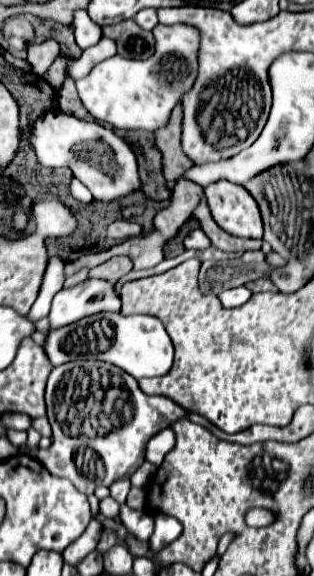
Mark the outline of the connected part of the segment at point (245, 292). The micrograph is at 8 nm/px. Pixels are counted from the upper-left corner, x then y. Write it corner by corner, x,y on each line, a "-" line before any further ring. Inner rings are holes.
234,287
234,289
230,289
230,291
224,291
224,293
220,293
218,295
218,299
222,301
222,305
226,307
226,305
242,305
242,303
246,303
248,299
252,297
252,291
248,289
248,287

